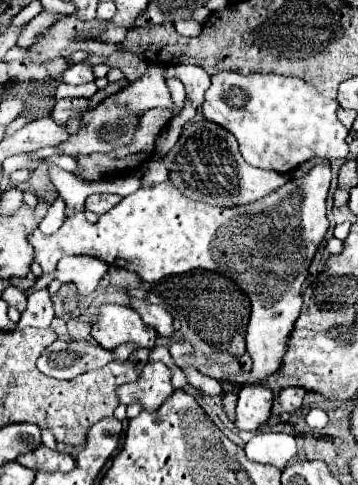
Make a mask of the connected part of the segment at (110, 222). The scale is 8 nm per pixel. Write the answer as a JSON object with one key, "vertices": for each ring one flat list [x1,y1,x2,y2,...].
{"vertices":[[318,164,306,176,290,180,282,186,282,190,274,190,260,202,238,206,238,208,220,208,208,206,204,202,194,202,184,198,180,190,176,190,168,180,156,184,152,188,140,188,134,194,126,196,118,206,114,206,108,214,102,214,96,224,90,224,82,212,66,218,60,230,52,236,44,236,40,230,28,234,28,242,36,252,36,262,42,266,44,274,52,274,62,256,70,254,86,254,104,260,110,266,126,268,132,264,132,272,136,272,146,282,158,282,164,276,184,274,190,270,212,270,218,274,228,274,250,298,252,312,250,324,246,330,246,350,252,358,252,372,248,384,238,394,236,408,236,426,242,430,256,432,270,418,272,408,272,390,266,390,262,382,280,370,280,362,288,352,288,338,292,334,294,322,300,316,302,308,302,284,308,276,308,266,312,262,314,252,318,250,324,234,328,230,326,218,326,196,330,188,330,166]]}

